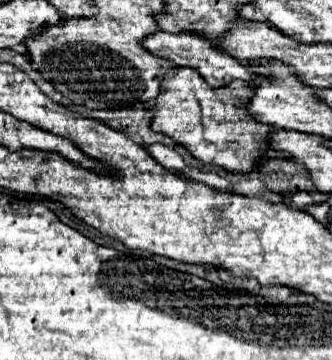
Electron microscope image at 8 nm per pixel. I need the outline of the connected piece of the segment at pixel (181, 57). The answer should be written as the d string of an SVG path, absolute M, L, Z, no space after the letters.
M158 32L152 38L146 38L142 44L148 52L170 60L174 66L190 66L190 68L198 70L198 74L202 74L202 78L206 78L206 82L210 82L210 86L214 86L214 88L226 86L226 82L232 82L236 78L248 80L248 82L254 80L254 72L250 72L244 64L240 64L234 58L226 58L226 54L218 54L218 50L214 50L214 46L210 46L210 42L206 42L204 38L198 38L198 36L192 36L192 34Z

